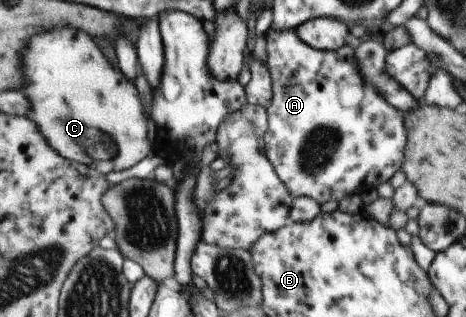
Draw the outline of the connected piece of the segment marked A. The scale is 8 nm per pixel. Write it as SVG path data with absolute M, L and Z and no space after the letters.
M269 28L265 34L265 51L266 59L263 63L267 68L270 75L270 82L272 87L272 98L269 107L266 109L268 114L268 131L265 133L264 139L264 154L269 159L272 166L275 168L276 174L280 179L285 179L285 187L291 193L293 198L305 196L313 199L319 205L325 202L336 201L351 197L351 195L360 195L361 191L369 191L369 189L376 189L381 183L389 181L389 177L401 167L401 161L404 161L405 145L405 128L404 120L402 119L402 111L391 107L388 103L384 102L382 96L377 93L367 84L360 73L358 72L354 57L353 50L349 46L340 47L336 50L318 50L309 47L297 34L295 30L284 29L277 31Z

